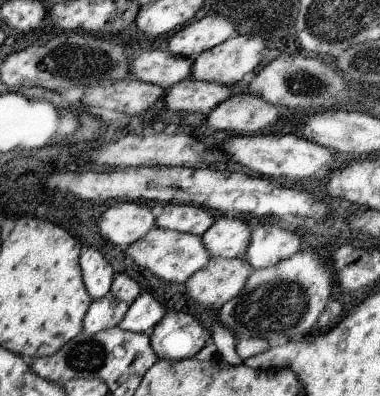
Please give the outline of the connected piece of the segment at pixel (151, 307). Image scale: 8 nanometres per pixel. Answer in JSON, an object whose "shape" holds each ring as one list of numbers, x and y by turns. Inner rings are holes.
{"shape":[[140,294,128,306,118,328,134,334,144,334,148,328,154,328,164,316,166,316,164,308,150,294]]}

